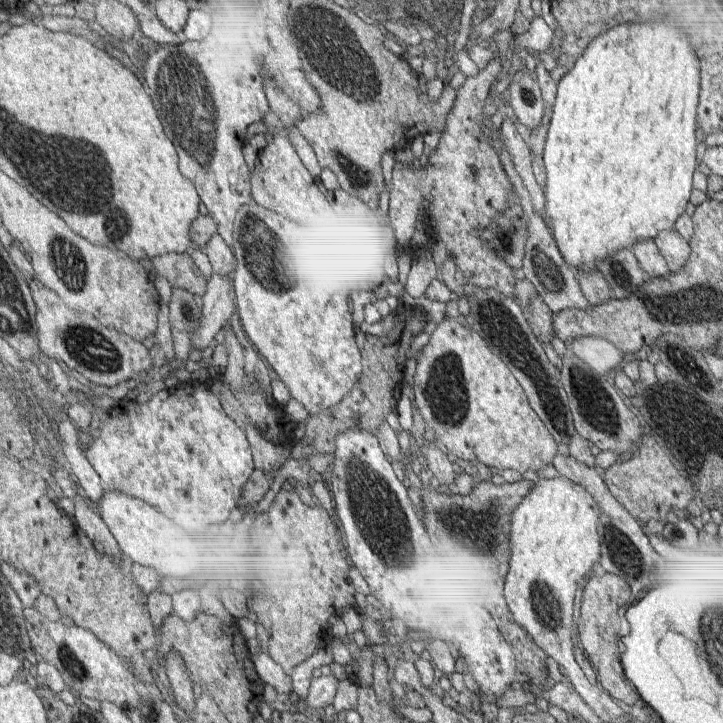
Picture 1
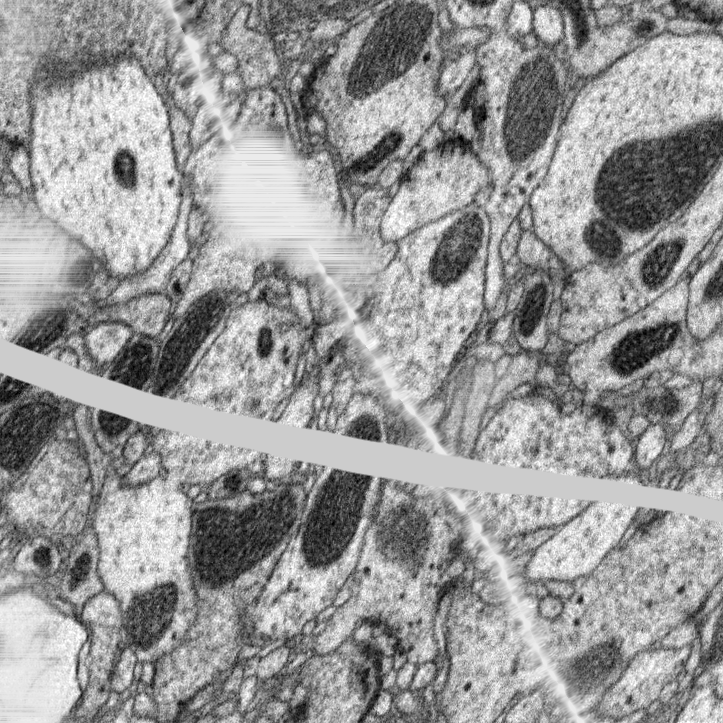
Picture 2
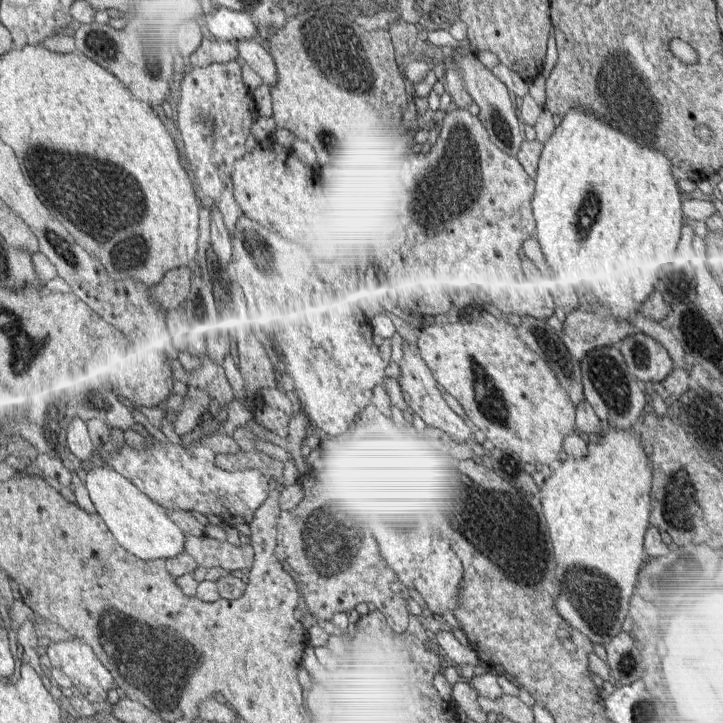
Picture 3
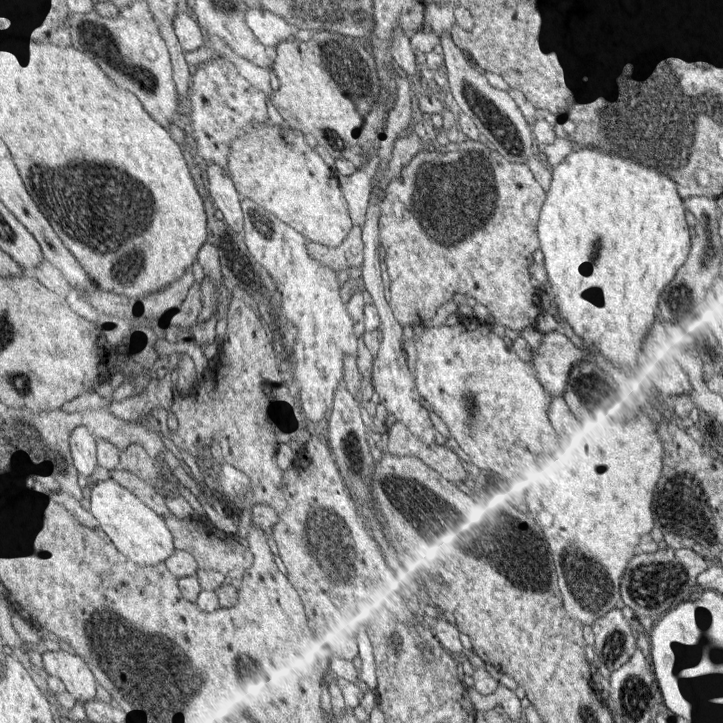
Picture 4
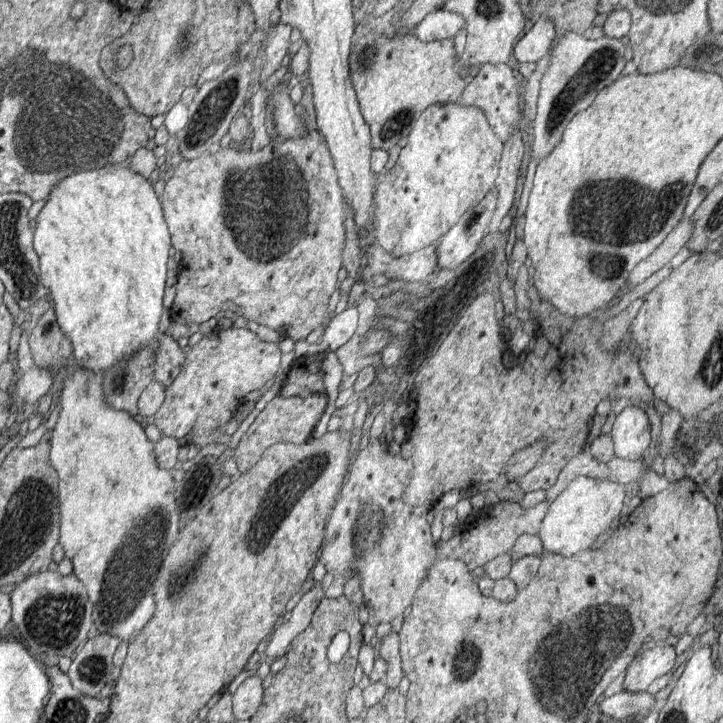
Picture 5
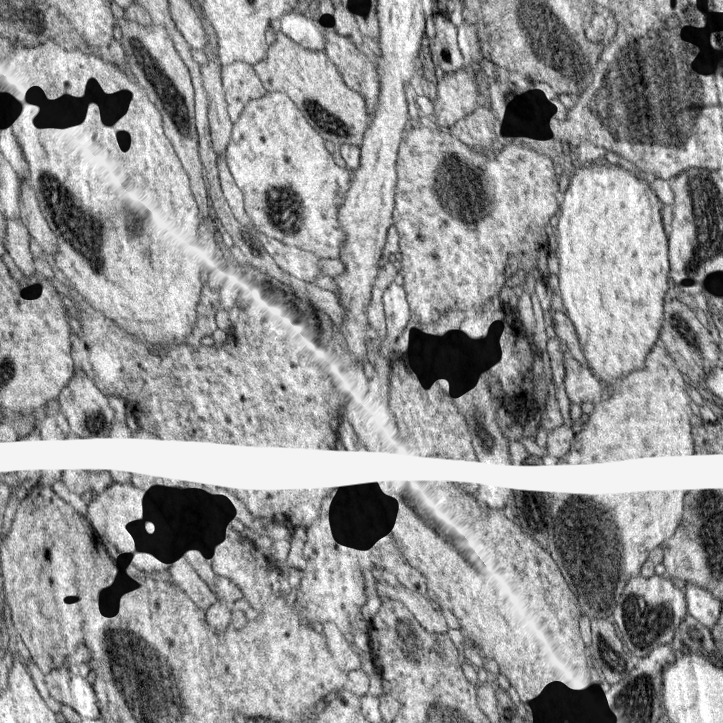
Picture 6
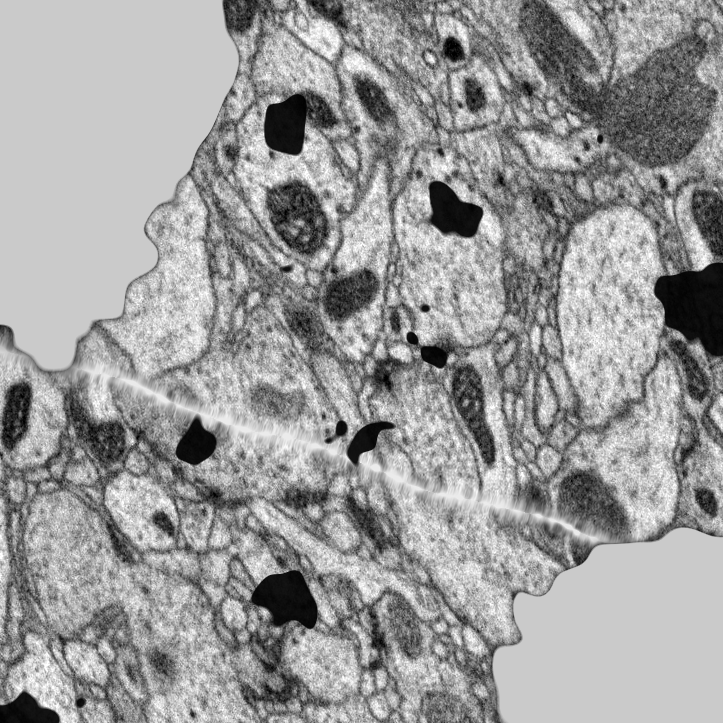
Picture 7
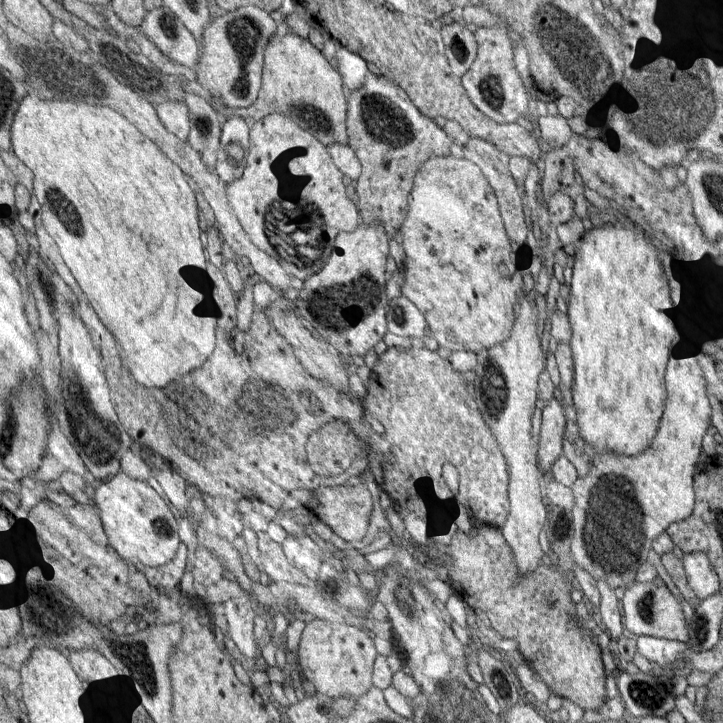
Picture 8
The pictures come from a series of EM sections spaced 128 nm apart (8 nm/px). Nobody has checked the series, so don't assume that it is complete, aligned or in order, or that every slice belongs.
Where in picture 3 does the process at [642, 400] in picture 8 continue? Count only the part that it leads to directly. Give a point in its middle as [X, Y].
[609, 201]

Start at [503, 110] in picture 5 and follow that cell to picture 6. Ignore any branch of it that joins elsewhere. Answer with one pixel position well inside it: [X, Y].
[243, 87]

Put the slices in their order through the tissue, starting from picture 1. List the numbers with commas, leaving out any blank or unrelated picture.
1, 2, 3, 4, 5, 6, 7, 8

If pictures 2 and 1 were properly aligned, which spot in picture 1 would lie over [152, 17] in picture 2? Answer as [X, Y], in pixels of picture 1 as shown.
[571, 36]

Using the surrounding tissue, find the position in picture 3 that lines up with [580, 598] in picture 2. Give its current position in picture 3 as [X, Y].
[146, 584]

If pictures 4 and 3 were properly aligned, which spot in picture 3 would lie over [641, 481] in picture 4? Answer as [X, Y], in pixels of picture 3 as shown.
[645, 477]

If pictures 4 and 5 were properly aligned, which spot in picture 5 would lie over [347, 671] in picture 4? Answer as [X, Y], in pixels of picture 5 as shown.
[390, 667]

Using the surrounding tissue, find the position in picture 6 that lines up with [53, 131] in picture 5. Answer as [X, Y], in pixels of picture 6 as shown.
[659, 97]

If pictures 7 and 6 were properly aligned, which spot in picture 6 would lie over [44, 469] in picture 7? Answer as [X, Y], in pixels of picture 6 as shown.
[32, 477]

